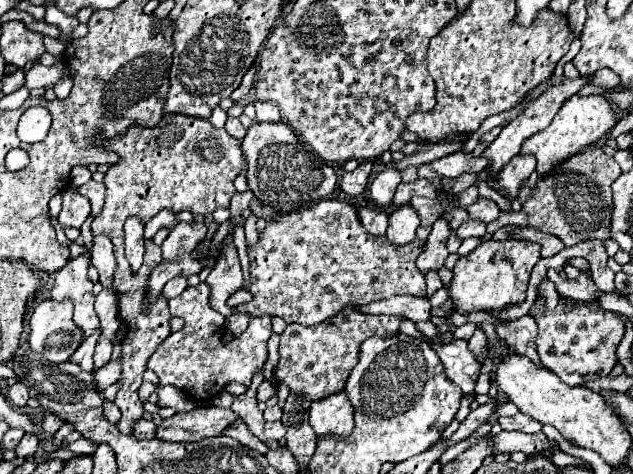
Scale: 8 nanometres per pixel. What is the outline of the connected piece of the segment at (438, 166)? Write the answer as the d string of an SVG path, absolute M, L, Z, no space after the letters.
M455 152L455 154L449 154L447 158L439 158L435 162L429 162L429 166L445 176L445 178L457 178L465 172L481 172L487 168L487 160L485 158L479 158L479 156L471 156L471 154L465 154L465 152Z

